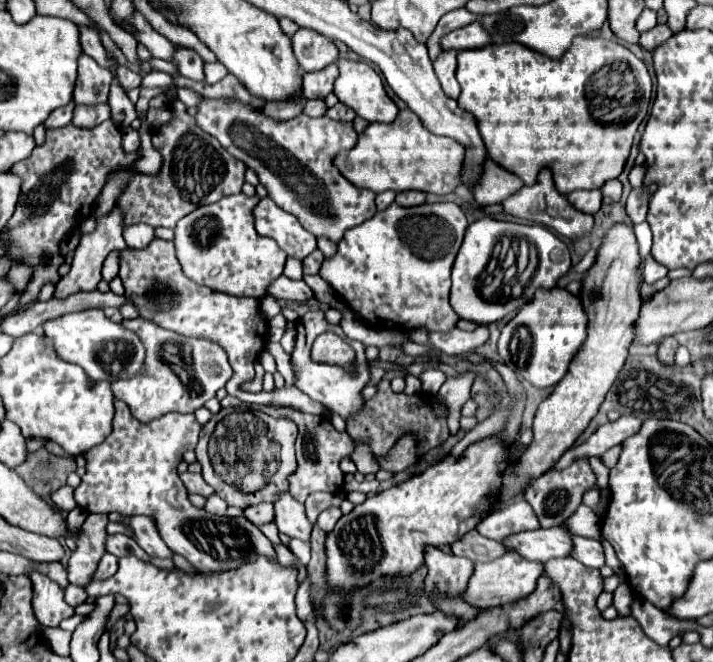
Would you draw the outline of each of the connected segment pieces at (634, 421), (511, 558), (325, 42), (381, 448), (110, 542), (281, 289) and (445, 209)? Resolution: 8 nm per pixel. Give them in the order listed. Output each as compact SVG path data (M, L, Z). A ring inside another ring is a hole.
M620 416L616 422L606 422L602 424L584 444L572 446L554 466L556 468L566 468L570 466L576 458L582 456L602 456L608 448L622 444L628 436L636 434L640 430L642 422L638 418L628 418L628 416Z
M508 550L504 556L496 558L494 562L488 564L476 564L476 570L468 582L468 590L464 598L474 604L474 606L484 606L484 608L496 608L502 604L512 604L536 590L538 578L544 574L544 564L540 562L528 562L526 558L520 558L514 550Z
M300 28L292 36L292 48L304 72L316 72L338 60L338 48L322 34Z
M382 380L378 384L378 394L374 398L370 398L364 406L364 410L360 414L356 414L354 418L348 420L348 434L356 440L356 442L368 442L370 450L376 456L384 456L392 442L398 440L404 432L416 432L420 442L422 442L422 454L426 454L430 448L446 442L452 434L448 430L448 422L444 416L436 416L432 404L432 396L430 394L404 394L404 392L392 392L390 382Z
M112 534L112 536L108 536L106 538L106 552L114 554L118 558L132 554L132 556L136 556L140 560L148 560L148 554L132 538L128 538L126 534Z
M280 276L276 282L272 282L272 286L268 286L268 294L272 294L278 300L296 300L296 302L304 302L314 298L312 288L304 282L304 280L290 280L286 276Z
M452 202L420 204L404 208L398 204L388 206L384 212L376 212L374 218L348 230L344 240L338 244L338 252L326 258L320 268L320 276L374 328L400 328L400 330L454 330L460 316L448 302L450 292L450 270L460 250L466 232L466 216Z

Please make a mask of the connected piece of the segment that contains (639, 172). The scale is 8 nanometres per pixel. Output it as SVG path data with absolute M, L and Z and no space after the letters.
M640 164L632 168L628 176L632 188L636 188L642 185L645 172L646 172L645 164Z

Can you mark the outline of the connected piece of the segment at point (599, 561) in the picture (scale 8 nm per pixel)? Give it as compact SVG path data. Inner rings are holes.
M574 536L574 548L572 548L572 558L582 562L588 568L602 568L604 566L604 550L602 544L594 538L582 538Z

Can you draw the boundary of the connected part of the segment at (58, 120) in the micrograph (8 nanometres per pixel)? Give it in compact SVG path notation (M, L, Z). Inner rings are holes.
M68 104L68 106L62 106L62 108L52 110L52 114L44 122L44 128L46 130L54 130L54 128L60 128L60 126L70 124L70 120L72 120L72 108L74 108L74 104Z

